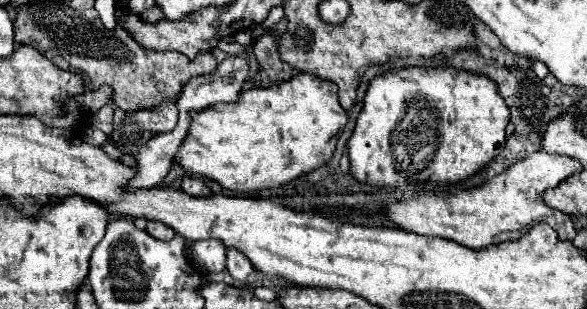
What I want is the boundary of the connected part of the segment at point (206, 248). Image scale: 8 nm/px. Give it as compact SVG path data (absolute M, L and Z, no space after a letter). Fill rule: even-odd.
M214 238L198 240L190 246L190 258L206 272L218 272L226 268L226 246Z

